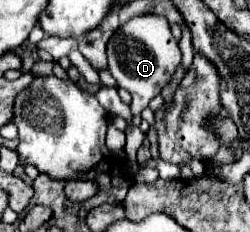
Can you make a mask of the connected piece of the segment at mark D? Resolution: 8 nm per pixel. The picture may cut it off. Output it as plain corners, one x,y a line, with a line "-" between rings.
139,16
121,26
107,44
107,60
109,72
117,80
119,88
129,90
133,96
131,112
141,114
141,110
149,104
149,100
161,92
161,88
171,80
175,68
181,62
181,52
177,40
171,36
169,22
161,16

